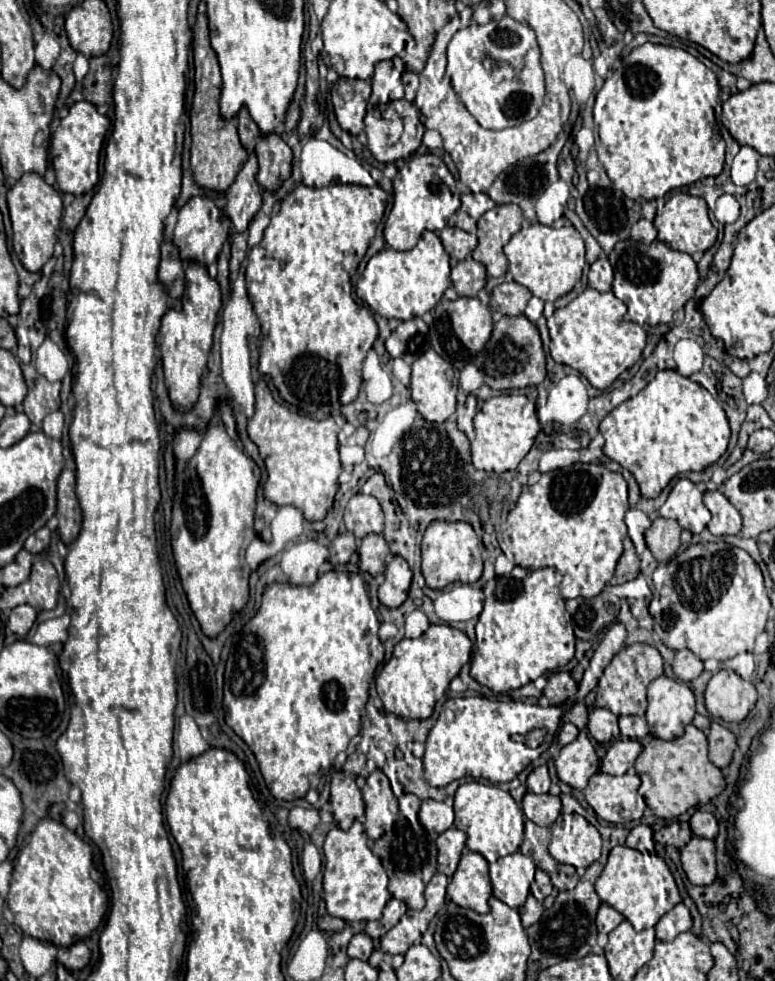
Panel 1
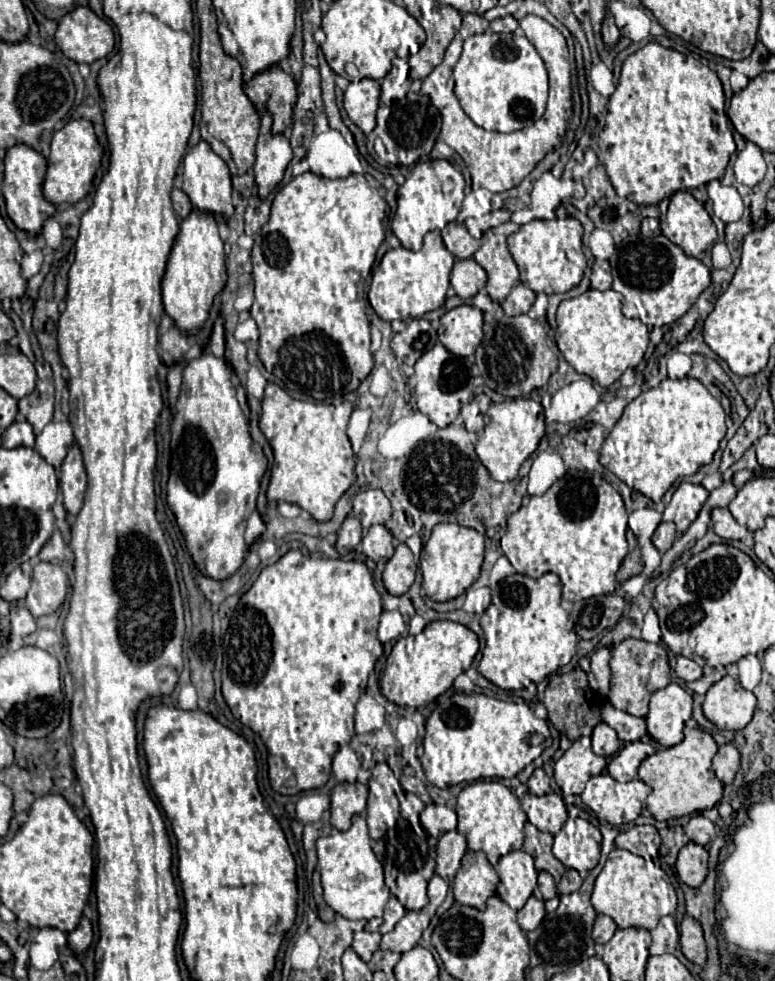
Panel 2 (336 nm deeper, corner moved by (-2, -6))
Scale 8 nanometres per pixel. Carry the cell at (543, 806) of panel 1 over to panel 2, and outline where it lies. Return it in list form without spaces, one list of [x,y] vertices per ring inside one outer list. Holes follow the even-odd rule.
[[[525,794],[521,798],[521,806],[533,826],[537,826],[541,832],[557,834],[565,820],[567,820],[567,808],[561,796],[557,794],[545,794],[545,796],[533,796]]]

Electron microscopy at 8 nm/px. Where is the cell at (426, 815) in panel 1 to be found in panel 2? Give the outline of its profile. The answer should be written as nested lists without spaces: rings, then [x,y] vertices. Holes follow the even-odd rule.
[[[429,804],[421,812],[421,824],[431,836],[441,838],[445,832],[451,832],[457,828],[457,814],[449,806]]]

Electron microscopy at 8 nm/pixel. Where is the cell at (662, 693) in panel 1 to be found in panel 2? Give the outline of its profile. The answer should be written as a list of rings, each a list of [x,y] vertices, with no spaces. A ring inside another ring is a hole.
[[[669,684],[651,696],[647,730],[653,740],[669,748],[683,740],[683,726],[691,718],[693,698],[679,684]]]

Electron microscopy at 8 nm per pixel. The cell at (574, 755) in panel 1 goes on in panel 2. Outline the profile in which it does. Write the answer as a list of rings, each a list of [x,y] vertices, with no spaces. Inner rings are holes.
[[[581,736],[555,762],[555,782],[563,794],[581,794],[591,776],[605,770],[605,758],[591,750],[591,738]]]

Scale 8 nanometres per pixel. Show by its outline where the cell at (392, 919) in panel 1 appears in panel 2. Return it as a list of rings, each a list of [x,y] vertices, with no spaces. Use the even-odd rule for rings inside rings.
[[[395,896],[389,898],[387,906],[385,906],[385,916],[383,916],[383,924],[379,928],[381,934],[387,934],[395,928],[395,924],[405,916],[405,908],[399,904],[399,900]]]

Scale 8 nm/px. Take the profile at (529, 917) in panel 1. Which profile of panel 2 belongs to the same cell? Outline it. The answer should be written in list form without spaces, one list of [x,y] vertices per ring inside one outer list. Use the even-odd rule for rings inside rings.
[[[531,896],[527,900],[527,904],[517,912],[517,922],[519,926],[525,930],[525,932],[531,932],[535,930],[541,920],[545,916],[545,906],[543,906],[543,900],[537,900],[535,896]]]

